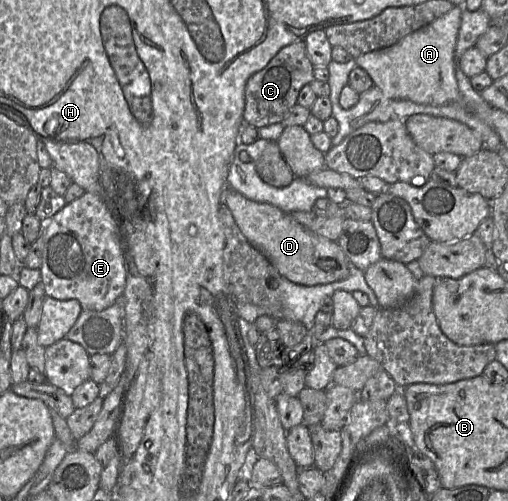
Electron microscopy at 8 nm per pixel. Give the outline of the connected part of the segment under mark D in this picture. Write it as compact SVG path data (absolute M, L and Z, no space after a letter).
M229 186L223 191L222 203L229 208L247 240L268 258L282 277L299 285L315 286L349 276L349 260L339 244L300 224L292 213L269 203L250 200Z

